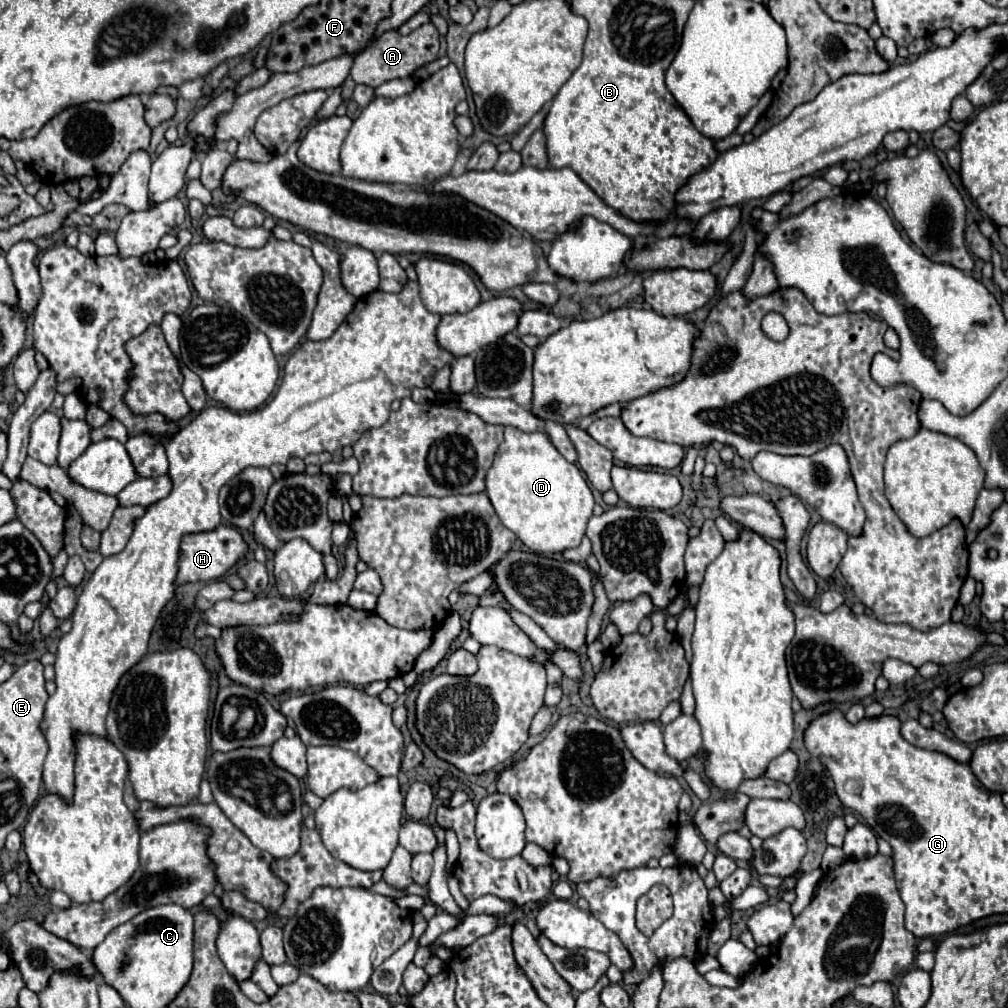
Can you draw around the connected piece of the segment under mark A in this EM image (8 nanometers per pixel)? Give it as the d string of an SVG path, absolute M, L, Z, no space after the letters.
M431 21L421 25L419 29L411 31L407 37L403 37L395 29L391 29L383 35L379 35L375 39L375 43L367 45L355 57L353 67L351 67L351 77L353 77L355 83L363 83L363 85L369 85L369 87L375 89L385 81L391 81L391 79L397 79L397 77L409 77L421 65L435 61L437 53L439 53L439 31Z

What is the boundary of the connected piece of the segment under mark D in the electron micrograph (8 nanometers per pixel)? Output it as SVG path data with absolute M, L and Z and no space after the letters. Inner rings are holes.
M505 427L505 441L487 471L487 497L501 523L511 529L533 553L561 553L581 543L595 499L577 465L565 461L547 433L523 433Z

